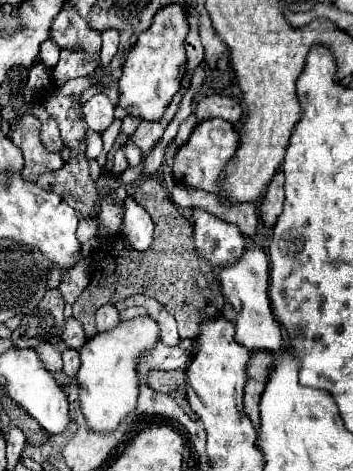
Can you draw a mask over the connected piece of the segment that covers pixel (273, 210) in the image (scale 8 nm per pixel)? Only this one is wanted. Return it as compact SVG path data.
M278 171L268 185L260 207L264 227L274 227L278 215L282 213L282 203L284 203L284 173Z

